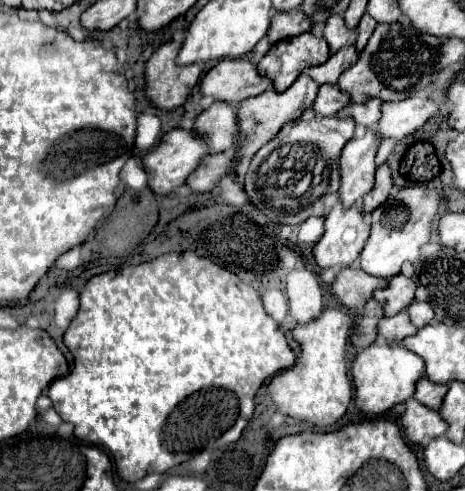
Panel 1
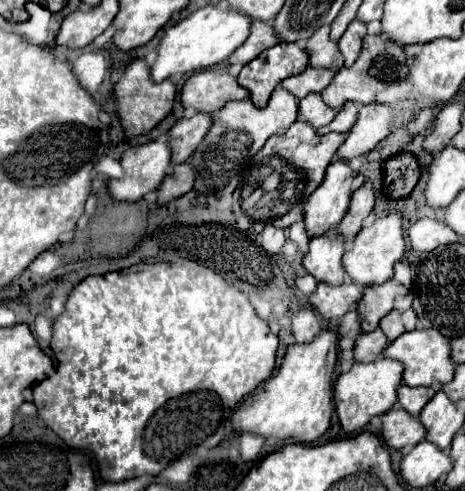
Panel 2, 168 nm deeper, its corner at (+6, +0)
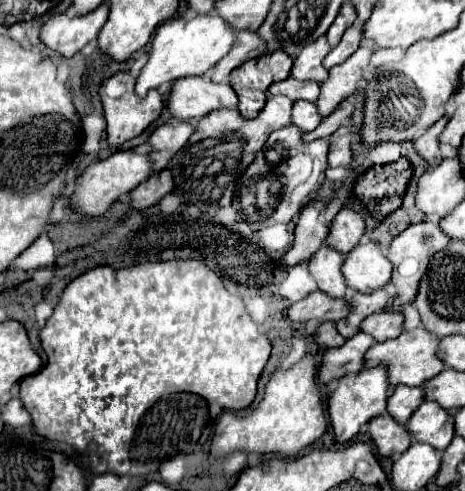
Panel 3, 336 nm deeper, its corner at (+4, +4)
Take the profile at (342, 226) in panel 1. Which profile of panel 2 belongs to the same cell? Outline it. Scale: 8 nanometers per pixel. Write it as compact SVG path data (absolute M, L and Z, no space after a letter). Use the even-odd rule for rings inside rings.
M331 228L323 236L313 236L309 242L309 252L303 258L303 266L309 274L317 276L317 280L327 284L345 282L343 254L347 250L347 242L337 228Z

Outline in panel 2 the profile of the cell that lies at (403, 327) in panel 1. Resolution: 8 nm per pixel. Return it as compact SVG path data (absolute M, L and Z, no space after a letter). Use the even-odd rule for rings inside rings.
M377 328L373 332L363 332L355 342L355 362L377 360L383 354L387 344L389 344L389 340L381 328Z

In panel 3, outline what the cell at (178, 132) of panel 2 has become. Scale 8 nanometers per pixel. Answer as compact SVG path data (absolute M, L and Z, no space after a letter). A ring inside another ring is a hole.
M173 122L159 126L151 132L147 142L151 144L149 156L153 162L153 172L161 172L163 168L167 168L169 160L175 156L175 152L179 152L185 146L193 130L195 128L189 122Z

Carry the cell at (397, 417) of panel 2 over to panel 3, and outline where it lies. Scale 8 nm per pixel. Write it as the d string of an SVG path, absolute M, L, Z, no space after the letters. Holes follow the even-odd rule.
M377 416L369 422L369 436L379 452L379 456L393 458L395 454L401 454L409 448L411 436L405 430L405 426L397 424L391 416Z

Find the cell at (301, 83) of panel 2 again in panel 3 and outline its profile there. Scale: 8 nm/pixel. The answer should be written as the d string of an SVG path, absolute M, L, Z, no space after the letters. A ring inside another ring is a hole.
M287 78L283 82L275 82L269 88L269 94L283 94L287 98L291 98L293 102L297 100L307 100L307 102L315 102L319 96L319 84L317 82L299 82L295 78Z

